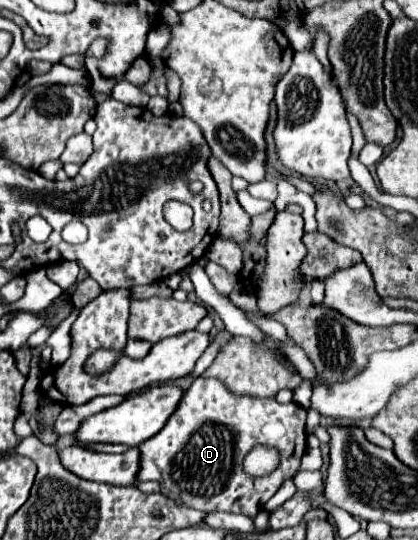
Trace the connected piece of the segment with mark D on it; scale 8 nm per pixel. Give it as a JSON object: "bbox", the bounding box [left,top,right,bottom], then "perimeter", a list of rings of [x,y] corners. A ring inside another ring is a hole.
{"bbox":[138,377,308,517],"perimeter":[[[198,377],[198,379],[192,383],[192,387],[184,393],[184,401],[180,403],[180,409],[176,409],[176,413],[168,419],[166,427],[164,427],[160,433],[156,433],[156,437],[152,437],[152,439],[144,441],[144,445],[140,445],[142,463],[140,463],[140,479],[138,479],[138,481],[148,481],[148,467],[154,467],[154,463],[156,463],[156,465],[160,467],[160,471],[162,471],[162,493],[164,493],[164,495],[168,495],[168,497],[172,497],[172,499],[178,499],[178,497],[180,497],[180,505],[184,505],[184,507],[192,507],[192,509],[200,509],[200,511],[204,511],[204,513],[210,513],[212,509],[216,509],[216,511],[242,513],[242,515],[248,515],[248,517],[256,517],[256,515],[258,515],[258,511],[260,511],[260,509],[264,509],[266,501],[268,501],[268,499],[270,499],[270,497],[280,489],[280,485],[282,485],[288,477],[292,477],[292,475],[298,471],[298,467],[300,467],[300,459],[302,459],[302,455],[304,455],[304,451],[306,451],[306,413],[308,413],[308,409],[304,409],[304,407],[300,407],[300,405],[296,405],[296,403],[282,405],[282,403],[278,403],[278,401],[276,401],[276,397],[250,397],[250,395],[236,395],[236,393],[232,393],[232,391],[230,391],[230,389],[228,389],[220,379],[212,379],[212,377]],[[256,445],[274,447],[274,449],[280,453],[280,463],[278,463],[278,467],[276,467],[270,475],[250,477],[250,475],[246,475],[246,473],[244,473],[242,461],[244,461],[246,453],[250,453],[250,451],[252,451],[252,447],[256,447]]]}

